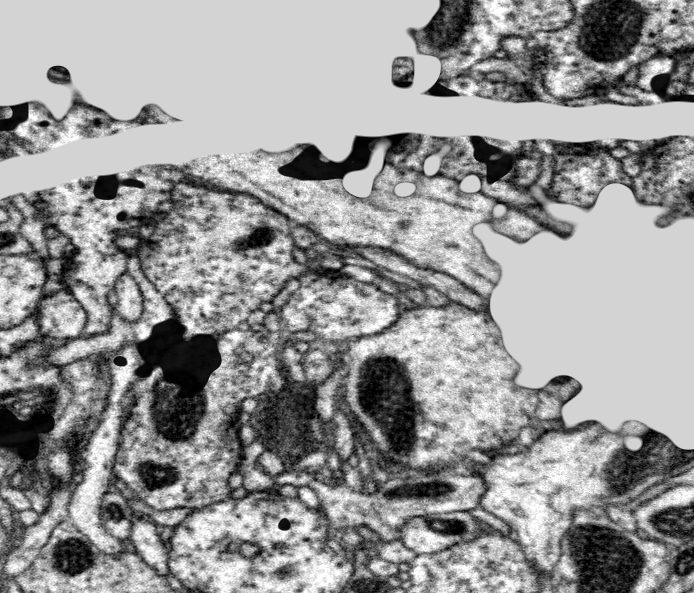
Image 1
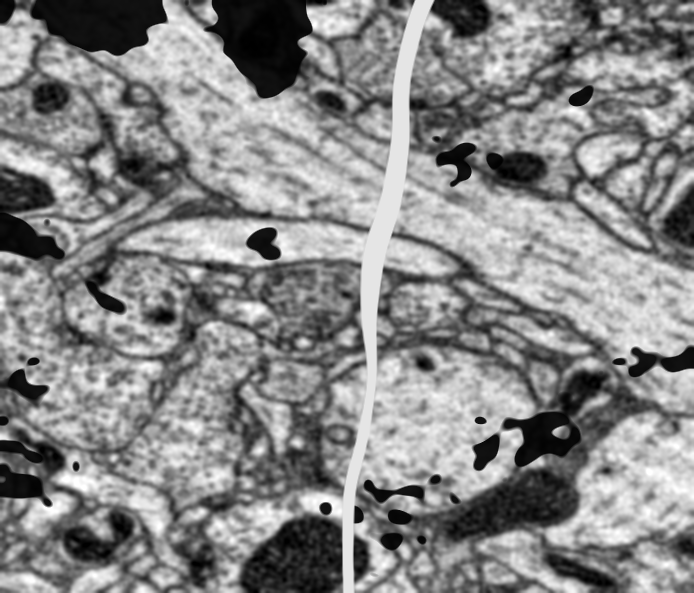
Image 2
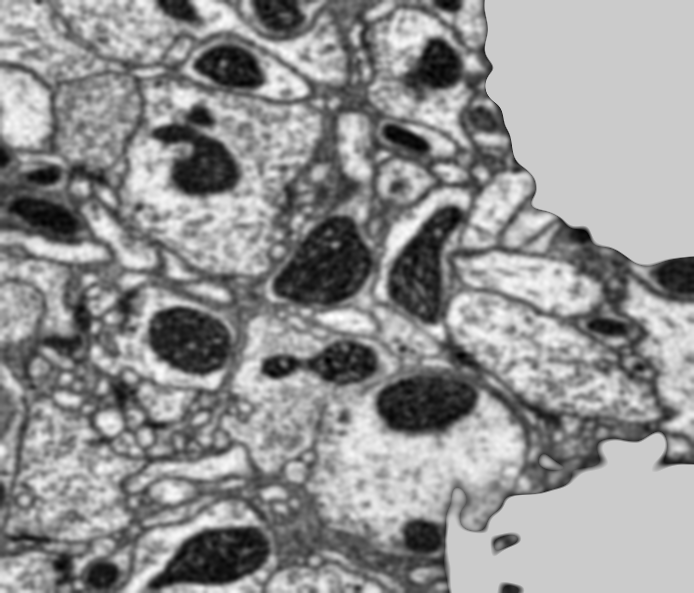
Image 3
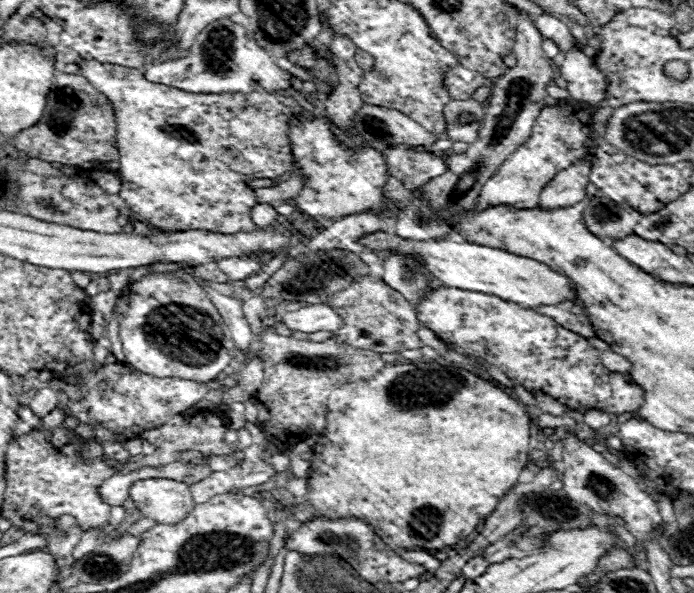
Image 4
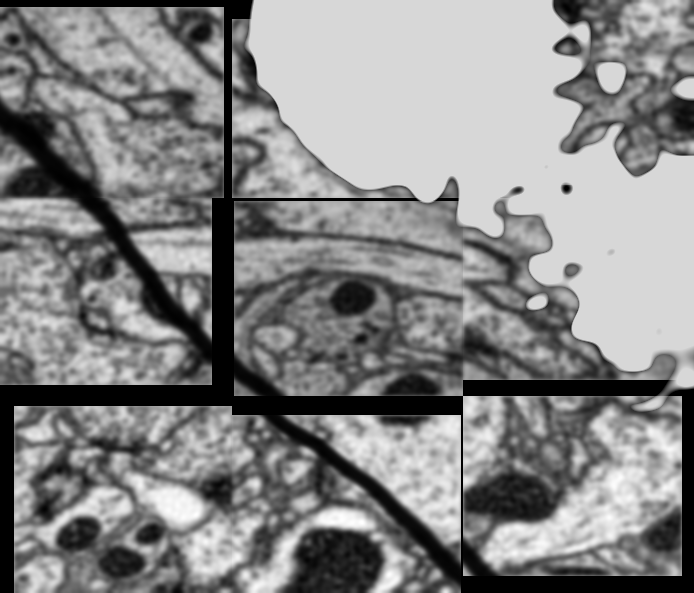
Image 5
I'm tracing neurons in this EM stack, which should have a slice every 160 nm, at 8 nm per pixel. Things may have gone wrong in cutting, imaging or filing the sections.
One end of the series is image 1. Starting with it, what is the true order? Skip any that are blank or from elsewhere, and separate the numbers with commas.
1, 2, 5, 4, 3

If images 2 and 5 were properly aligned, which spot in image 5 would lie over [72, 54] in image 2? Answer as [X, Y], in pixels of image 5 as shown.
[58, 82]

